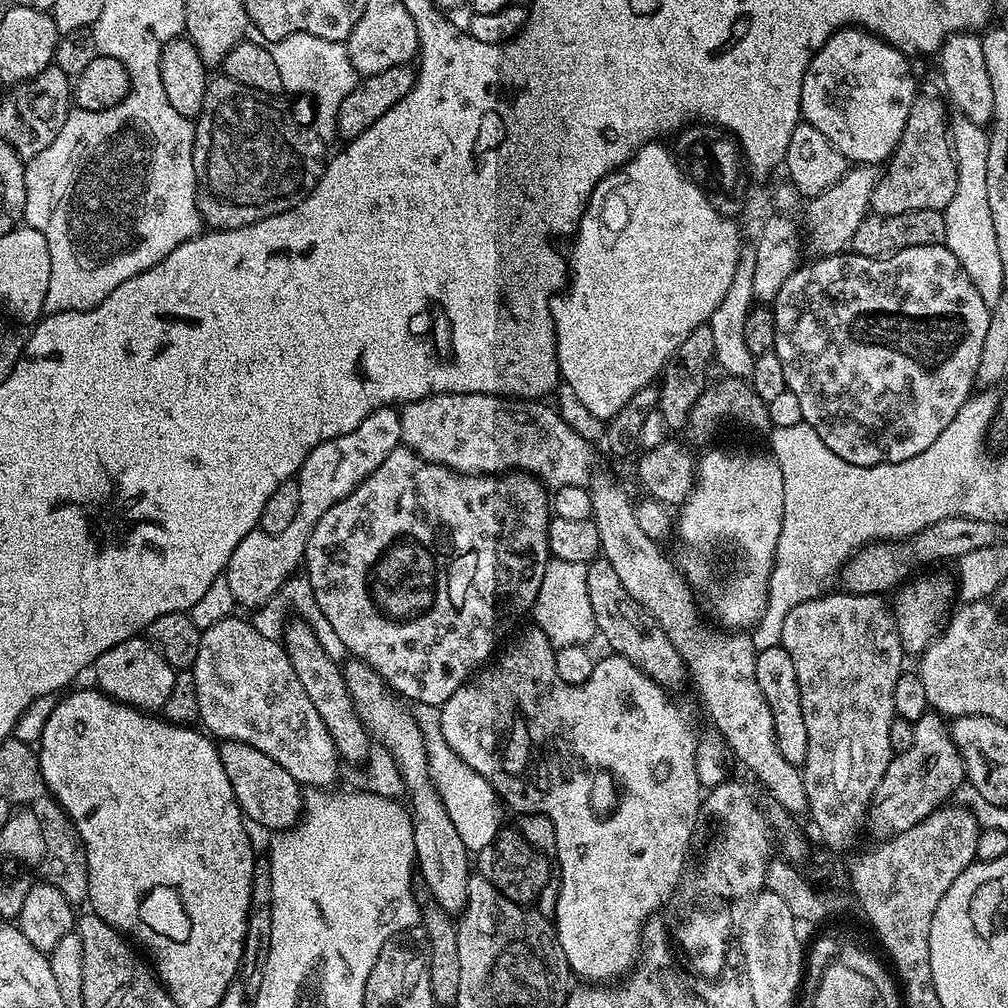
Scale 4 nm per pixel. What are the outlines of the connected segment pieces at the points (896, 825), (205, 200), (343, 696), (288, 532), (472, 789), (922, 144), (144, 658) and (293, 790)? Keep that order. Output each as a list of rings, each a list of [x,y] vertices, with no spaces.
[[[930,710],[922,718],[914,722],[914,743],[910,750],[893,755],[890,766],[886,766],[886,774],[882,774],[882,782],[878,782],[878,790],[874,790],[872,804],[868,807],[867,827],[872,827],[877,841],[888,840],[898,832],[905,832],[918,826],[937,808],[943,808],[948,800],[965,783],[964,759],[952,741],[951,731],[946,727],[945,717]]]
[[[220,74],[209,79],[200,115],[195,117],[196,205],[209,229],[241,228],[282,214],[305,200],[322,178],[325,141],[315,127],[300,126],[265,92]]]
[[[299,618],[289,619],[285,623],[282,643],[284,653],[290,658],[290,666],[294,666],[294,674],[298,674],[298,682],[302,682],[302,690],[306,690],[310,702],[314,702],[314,710],[318,710],[318,718],[322,718],[334,742],[337,755],[350,764],[363,765],[370,756],[370,733],[360,721],[360,715],[356,713],[356,704],[350,698],[344,681],[344,670],[337,657],[326,654],[314,630],[306,621]]]
[[[385,406],[370,413],[350,434],[338,434],[314,450],[302,462],[298,473],[300,485],[300,505],[294,522],[282,530],[282,534],[266,534],[262,531],[251,532],[238,542],[230,554],[230,562],[224,570],[223,583],[228,583],[228,592],[247,610],[261,608],[288,579],[301,567],[308,539],[312,536],[318,518],[330,510],[342,498],[354,491],[367,476],[374,474],[386,458],[396,448],[401,447],[400,413],[395,407]]]
[[[425,731],[424,741],[428,765],[432,771],[432,783],[440,792],[442,802],[446,806],[446,814],[450,814],[450,822],[454,822],[458,835],[467,846],[469,853],[482,851],[486,846],[490,846],[490,842],[494,842],[494,838],[502,830],[500,824],[502,801],[496,789],[490,782],[486,782],[486,778],[482,778],[482,774],[466,766],[466,762],[462,762],[462,758],[458,758],[454,750],[450,750],[447,746],[436,748],[438,736],[435,731]]]
[[[920,94],[910,106],[910,118],[906,118],[902,138],[883,165],[872,195],[871,211],[875,215],[893,216],[906,214],[910,210],[943,210],[950,198],[954,198],[954,190],[958,186],[956,158],[950,139],[950,116],[944,113],[945,101],[941,100]]]
[[[133,638],[110,646],[106,654],[96,659],[95,672],[95,683],[104,695],[111,696],[120,704],[128,704],[131,708],[152,714],[163,709],[164,703],[170,697],[177,669],[171,668],[166,658],[162,658],[162,654],[147,639]]]
[[[225,740],[219,749],[222,770],[226,770],[226,778],[230,778],[234,798],[240,803],[240,811],[251,823],[253,820],[264,828],[272,828],[273,833],[278,833],[291,828],[300,819],[305,798],[302,785],[286,770],[282,770],[282,766],[278,766],[270,754],[262,754],[262,750],[254,750],[254,746],[237,740]]]

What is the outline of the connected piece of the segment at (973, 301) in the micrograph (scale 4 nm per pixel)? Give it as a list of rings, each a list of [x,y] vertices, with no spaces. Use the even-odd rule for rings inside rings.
[[[945,243],[934,246],[910,246],[910,250],[902,250],[893,256],[837,254],[822,256],[811,262],[813,264],[801,263],[796,272],[790,274],[790,278],[786,278],[786,282],[782,282],[782,290],[778,290],[774,301],[774,322],[776,323],[776,347],[774,350],[782,362],[782,371],[786,374],[786,389],[795,394],[798,403],[802,406],[804,423],[809,424],[816,431],[818,438],[822,438],[822,442],[826,442],[826,446],[830,446],[830,450],[834,450],[834,454],[838,454],[838,458],[842,458],[854,466],[878,466],[879,464],[906,462],[906,458],[914,458],[918,454],[922,454],[922,450],[926,450],[926,446],[930,446],[930,442],[934,442],[934,438],[938,438],[938,434],[942,434],[942,430],[946,430],[946,426],[950,426],[950,422],[954,422],[954,414],[958,414],[958,410],[962,410],[968,397],[973,395],[978,374],[978,358],[982,358],[982,341],[986,338],[986,326],[990,326],[990,305],[982,298],[982,294],[978,294],[978,286],[974,286],[974,282],[968,277],[962,266],[962,262],[958,262],[958,258],[954,258],[954,254]]]

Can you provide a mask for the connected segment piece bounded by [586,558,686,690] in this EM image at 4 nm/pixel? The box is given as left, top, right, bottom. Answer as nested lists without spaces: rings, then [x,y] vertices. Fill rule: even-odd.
[[[597,558],[588,564],[588,569],[586,570],[586,594],[590,594],[590,610],[594,610],[592,621],[596,624],[597,633],[606,638],[609,649],[615,655],[634,662],[634,666],[641,668],[648,677],[661,684],[665,690],[673,690],[672,688],[678,687],[683,680],[686,680],[684,659],[680,657],[680,651],[673,646],[670,638],[666,638],[660,623],[626,592],[626,586],[622,586],[622,581],[618,578],[617,571],[614,570],[614,566],[610,566],[608,560]]]

